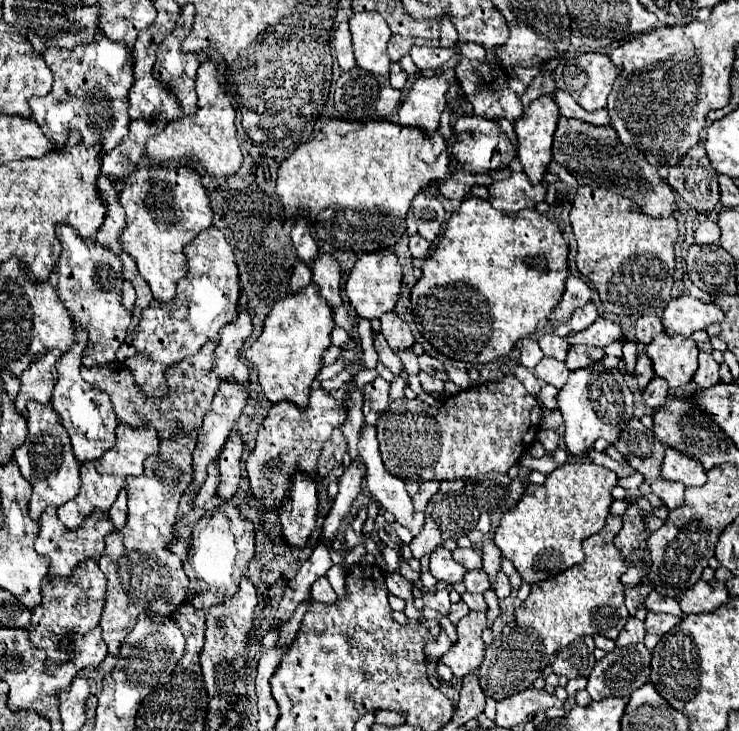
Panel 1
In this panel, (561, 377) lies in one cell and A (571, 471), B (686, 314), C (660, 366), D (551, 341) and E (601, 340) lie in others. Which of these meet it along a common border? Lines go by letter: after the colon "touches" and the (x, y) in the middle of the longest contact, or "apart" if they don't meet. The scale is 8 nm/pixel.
A: apart
B: apart
C: apart
D: touches (554, 358)
E: apart

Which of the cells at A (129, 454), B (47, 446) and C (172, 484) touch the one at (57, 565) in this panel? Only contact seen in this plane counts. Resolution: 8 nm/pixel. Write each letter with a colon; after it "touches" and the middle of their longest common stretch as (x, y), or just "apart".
A: touches (82, 525)
B: touches (45, 510)
C: touches (106, 545)

